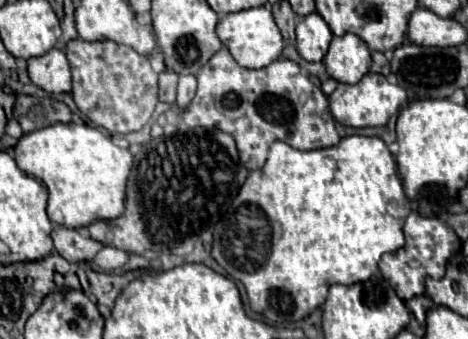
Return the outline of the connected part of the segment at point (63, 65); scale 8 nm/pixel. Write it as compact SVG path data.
M56 47L42 57L28 59L28 75L34 85L48 93L68 93L72 89L68 59Z

